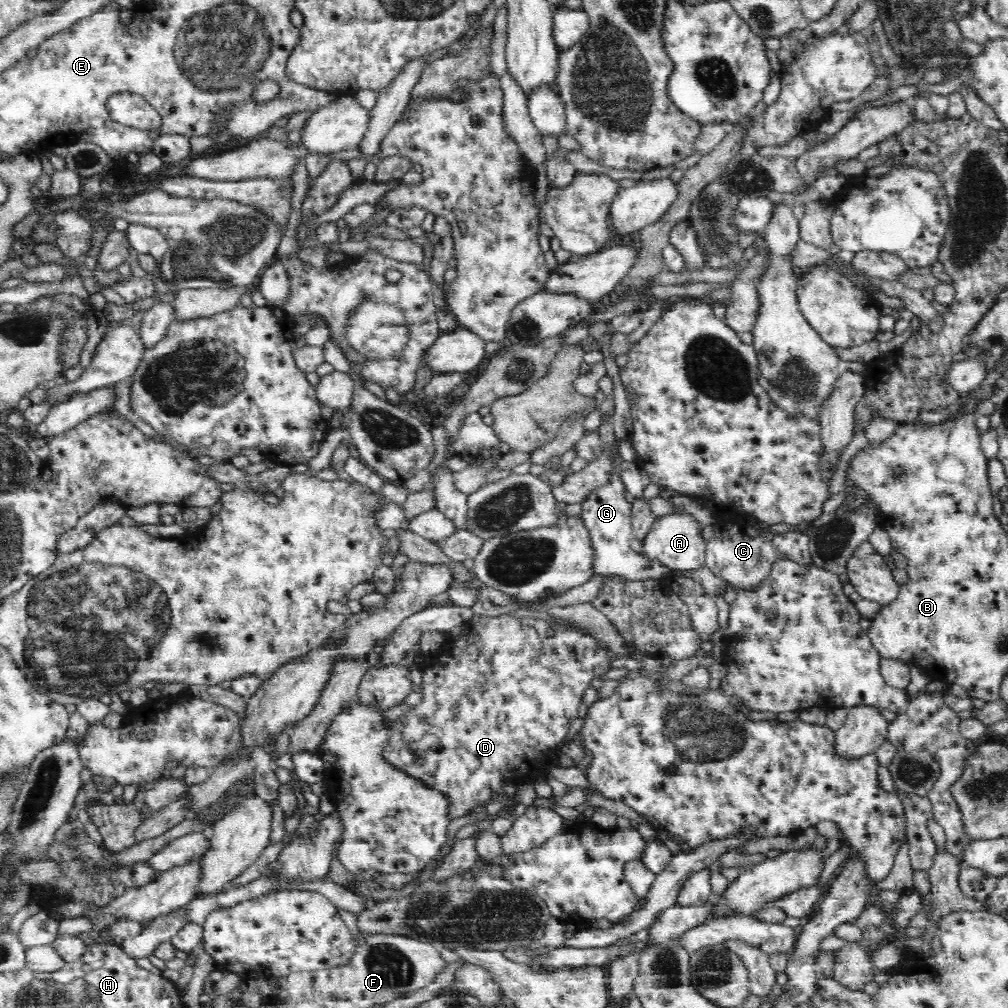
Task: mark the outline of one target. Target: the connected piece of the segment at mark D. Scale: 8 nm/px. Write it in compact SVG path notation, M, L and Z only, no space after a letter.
M474 615L458 629L458 632L460 632L459 640L457 641L453 637L449 639L450 648L439 658L444 662L443 665L428 665L428 662L425 661L419 666L422 673L421 686L424 698L420 704L411 707L406 714L389 724L388 738L385 739L380 752L384 761L388 761L393 768L400 769L400 772L416 778L425 787L444 794L448 801L448 819L450 821L454 818L466 817L477 808L485 808L486 801L490 800L492 796L498 796L498 792L504 788L504 784L520 785L530 778L536 778L537 782L544 780L548 775L548 771L544 771L544 768L558 766L558 761L554 758L560 754L562 747L556 746L566 743L564 740L566 740L566 734L568 734L572 722L578 718L580 712L584 711L582 694L590 688L590 683L594 678L600 678L602 674L612 670L612 663L608 656L610 651L604 646L600 646L600 641L592 635L575 628L554 625L538 618L517 619L508 615Z

